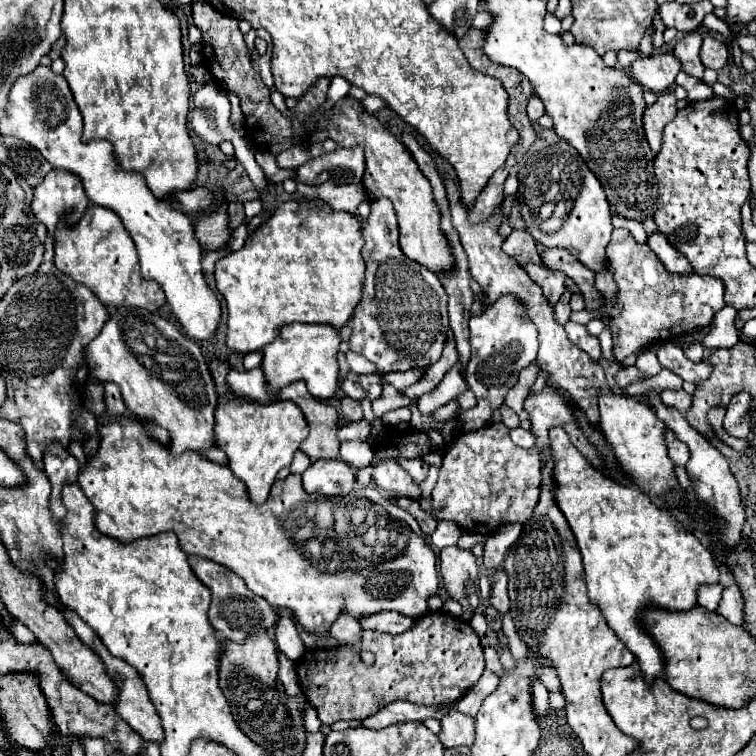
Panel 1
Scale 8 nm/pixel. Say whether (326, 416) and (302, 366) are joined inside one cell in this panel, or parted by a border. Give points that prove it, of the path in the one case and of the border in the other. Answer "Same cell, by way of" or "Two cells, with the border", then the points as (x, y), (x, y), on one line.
Two cells, with the border (280, 391), (283, 388), (289, 387), (289, 384), (302, 380), (306, 382), (310, 395), (319, 400), (331, 400)

